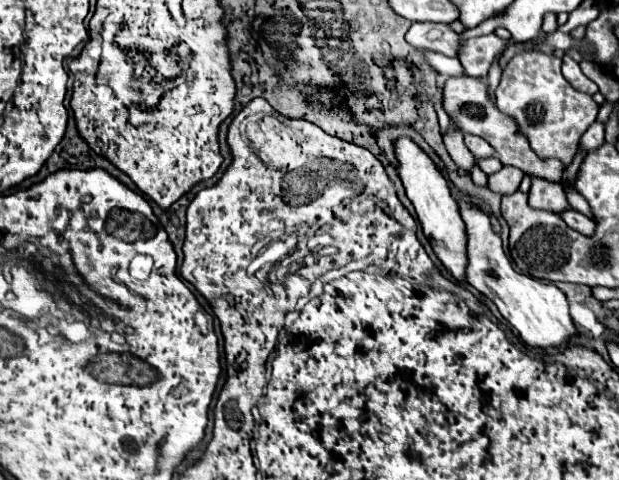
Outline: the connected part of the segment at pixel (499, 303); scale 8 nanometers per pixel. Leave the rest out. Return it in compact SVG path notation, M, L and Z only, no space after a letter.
M457 198L457 206L467 236L467 282L497 306L501 316L519 332L523 342L527 342L533 348L563 348L565 342L573 334L577 334L565 294L553 284L533 280L531 276L525 276L511 266L507 254L503 252L501 238L491 228L489 216L477 204L473 204L471 200Z

